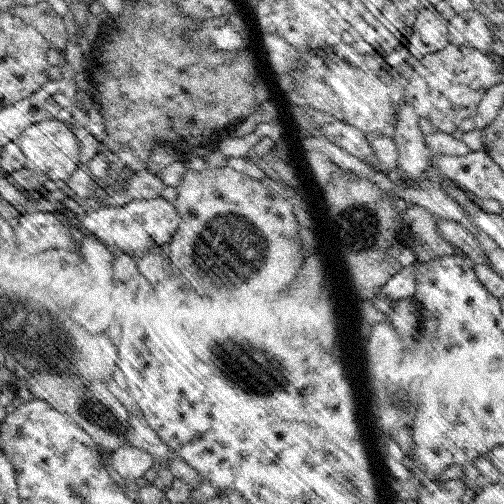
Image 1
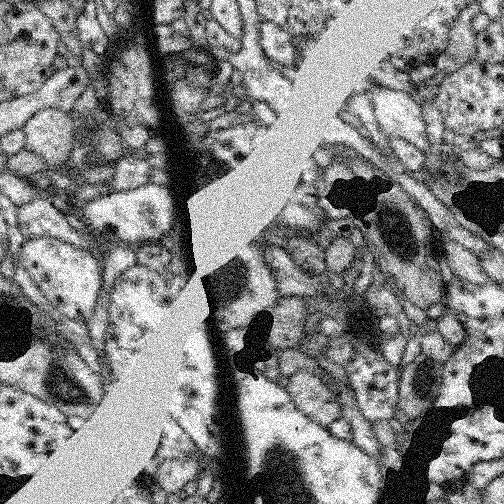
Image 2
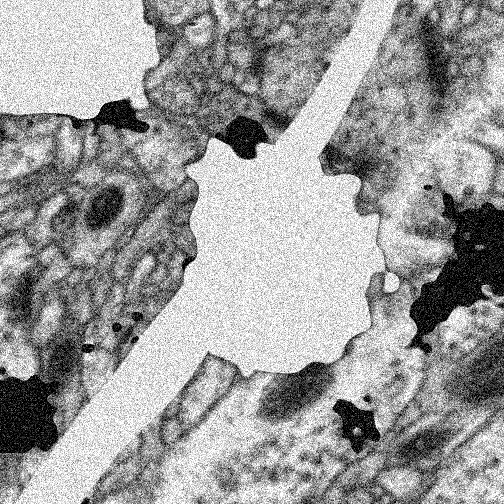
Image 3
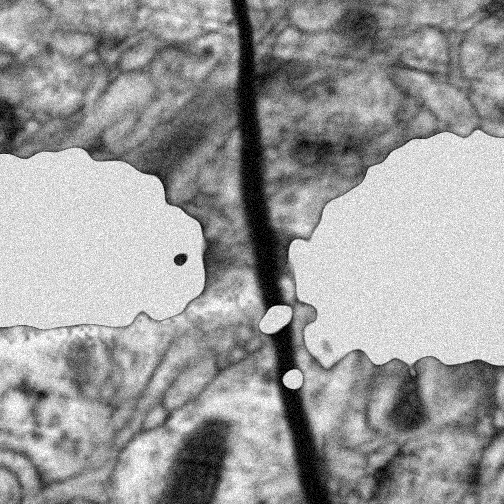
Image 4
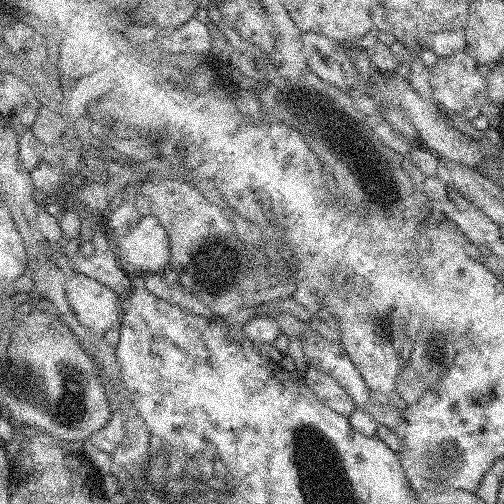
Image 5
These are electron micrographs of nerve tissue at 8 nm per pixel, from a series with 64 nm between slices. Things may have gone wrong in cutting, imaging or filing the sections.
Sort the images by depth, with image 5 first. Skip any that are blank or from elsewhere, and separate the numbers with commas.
5, 4, 2, 1, 3

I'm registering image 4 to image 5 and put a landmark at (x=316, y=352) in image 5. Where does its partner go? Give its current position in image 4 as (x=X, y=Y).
(x=204, y=342)

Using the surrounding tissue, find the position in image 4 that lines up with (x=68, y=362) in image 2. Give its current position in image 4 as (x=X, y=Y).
(x=398, y=391)

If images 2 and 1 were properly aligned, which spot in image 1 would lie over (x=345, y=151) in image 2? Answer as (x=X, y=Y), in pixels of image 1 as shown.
(x=313, y=145)

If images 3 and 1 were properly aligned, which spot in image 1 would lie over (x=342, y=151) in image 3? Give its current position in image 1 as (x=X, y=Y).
(x=201, y=137)

